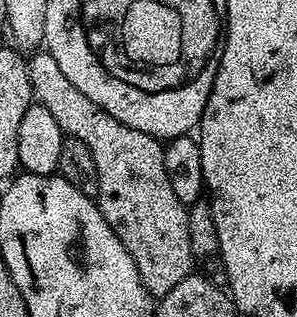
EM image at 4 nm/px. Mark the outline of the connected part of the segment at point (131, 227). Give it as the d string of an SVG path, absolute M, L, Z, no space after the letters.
M37 49L31 57L27 59L27 68L35 101L54 115L54 120L58 120L67 137L82 140L82 144L90 148L90 156L94 156L94 164L98 168L98 205L102 216L106 224L110 224L118 240L122 240L126 252L130 252L148 293L153 299L163 298L166 292L170 292L170 288L174 288L174 284L182 284L182 280L186 280L186 276L193 273L194 255L191 250L190 228L187 227L189 207L184 206L182 200L174 196L174 188L170 188L161 139L146 132L138 132L138 128L130 128L122 124L122 120L114 120L110 112L98 108L98 104L94 104L90 96L78 92L78 88L74 88L74 84L66 80L66 72L58 68L58 60L54 60L54 56L49 54L47 49Z

